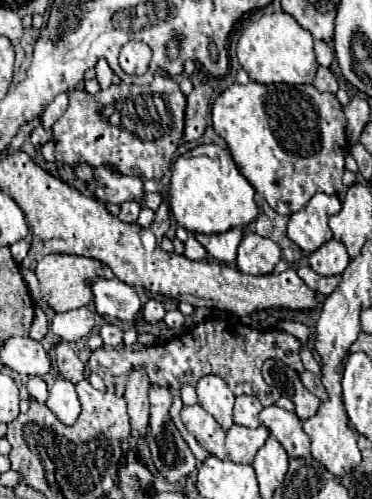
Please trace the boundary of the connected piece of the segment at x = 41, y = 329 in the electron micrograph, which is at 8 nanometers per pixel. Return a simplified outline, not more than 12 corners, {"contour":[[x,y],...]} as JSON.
{"contour":[[35,304],[29,336],[41,342],[49,332],[45,312]]}

